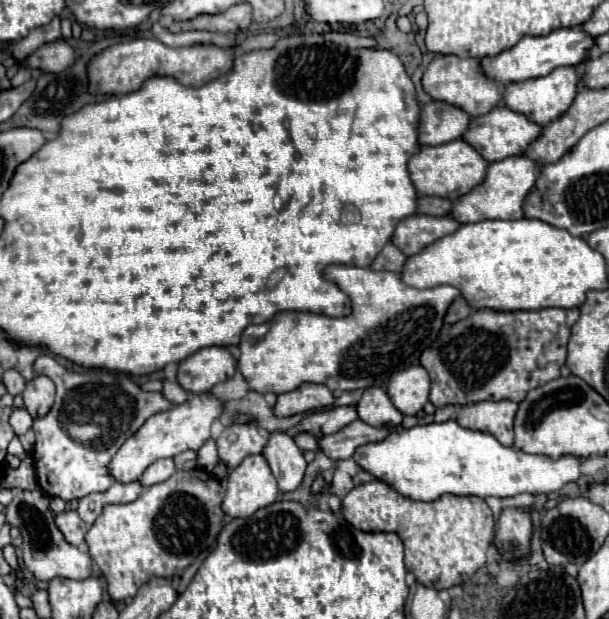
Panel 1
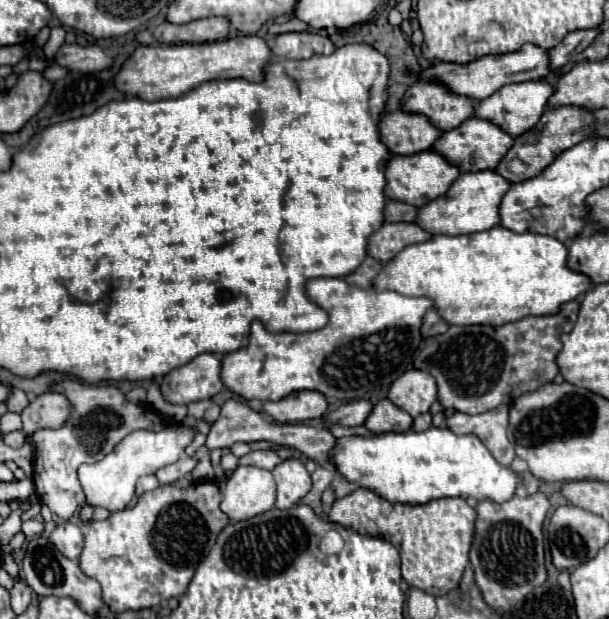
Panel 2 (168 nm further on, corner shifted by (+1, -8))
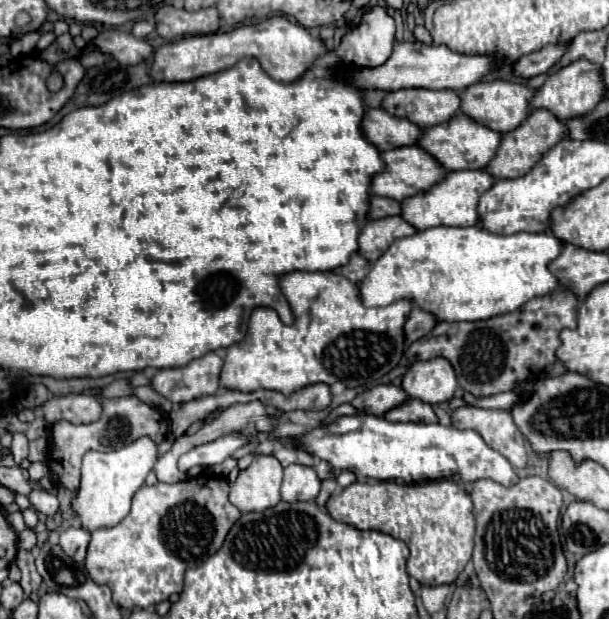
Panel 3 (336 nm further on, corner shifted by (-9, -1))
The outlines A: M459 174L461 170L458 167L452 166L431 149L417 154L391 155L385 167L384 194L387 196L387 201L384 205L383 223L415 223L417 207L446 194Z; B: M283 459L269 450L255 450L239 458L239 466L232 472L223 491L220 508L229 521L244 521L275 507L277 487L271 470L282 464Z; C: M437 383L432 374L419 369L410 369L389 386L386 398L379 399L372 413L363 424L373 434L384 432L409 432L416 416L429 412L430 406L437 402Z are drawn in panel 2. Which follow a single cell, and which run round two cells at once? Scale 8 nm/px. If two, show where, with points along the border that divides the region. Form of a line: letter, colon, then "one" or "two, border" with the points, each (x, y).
A: two, border (387, 199), (398, 199), (416, 207)
B: two, border (239, 465), (254, 465), (270, 470)
C: two, border (386, 398), (397, 407), (404, 409), (413, 418)

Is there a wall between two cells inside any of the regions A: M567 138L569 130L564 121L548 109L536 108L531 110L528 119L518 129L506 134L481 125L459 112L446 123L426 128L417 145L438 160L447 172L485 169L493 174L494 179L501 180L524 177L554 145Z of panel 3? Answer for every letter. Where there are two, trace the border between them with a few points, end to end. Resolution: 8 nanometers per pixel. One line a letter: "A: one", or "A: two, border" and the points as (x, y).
A: two, border (503, 134), (495, 155), (485, 165), (485, 168)

